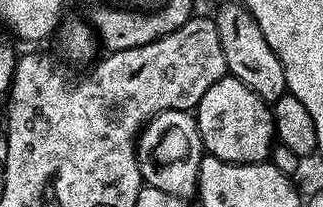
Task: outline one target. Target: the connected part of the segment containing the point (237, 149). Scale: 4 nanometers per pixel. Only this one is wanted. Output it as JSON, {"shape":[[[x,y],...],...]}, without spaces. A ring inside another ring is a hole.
{"shape":[[[225,76],[199,100],[193,116],[199,125],[203,148],[210,156],[234,165],[248,165],[267,161],[275,140],[275,124],[271,118],[271,105],[259,98],[245,83],[233,76]]]}

